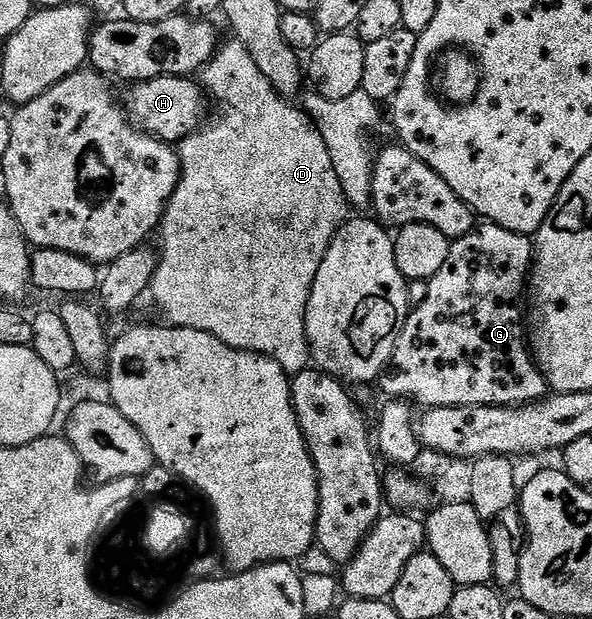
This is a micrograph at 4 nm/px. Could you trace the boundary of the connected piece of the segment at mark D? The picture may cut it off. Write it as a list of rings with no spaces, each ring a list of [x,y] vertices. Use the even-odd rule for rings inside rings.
[[[236,37],[230,38],[230,43],[222,42],[213,55],[213,60],[205,64],[199,75],[200,82],[207,92],[208,98],[217,102],[217,116],[210,118],[197,132],[182,139],[179,144],[181,156],[181,180],[175,193],[165,207],[165,215],[161,218],[159,236],[159,258],[153,278],[151,296],[161,305],[161,311],[166,315],[168,322],[174,327],[199,329],[203,333],[211,333],[219,337],[227,345],[237,351],[254,351],[260,355],[271,357],[279,361],[286,375],[292,377],[300,371],[308,371],[311,367],[309,341],[307,339],[307,301],[311,297],[311,285],[315,285],[315,277],[319,273],[319,265],[323,265],[323,257],[327,257],[327,249],[339,233],[345,220],[350,218],[351,206],[344,196],[343,188],[339,183],[335,165],[331,161],[331,154],[327,151],[327,144],[320,136],[319,129],[296,102],[290,101],[281,95],[267,81],[267,77],[255,65],[255,57],[247,53],[247,49]]]

